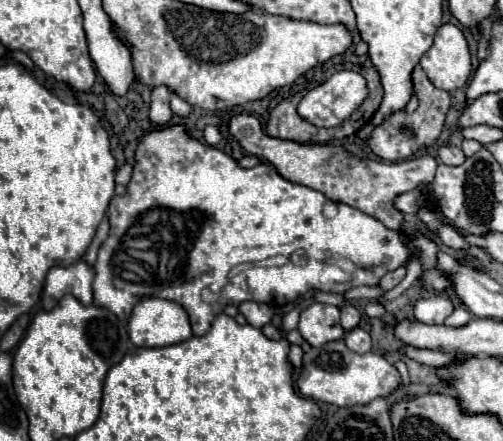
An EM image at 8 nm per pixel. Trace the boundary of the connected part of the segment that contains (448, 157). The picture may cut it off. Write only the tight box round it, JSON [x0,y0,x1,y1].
[438,145,466,165]

